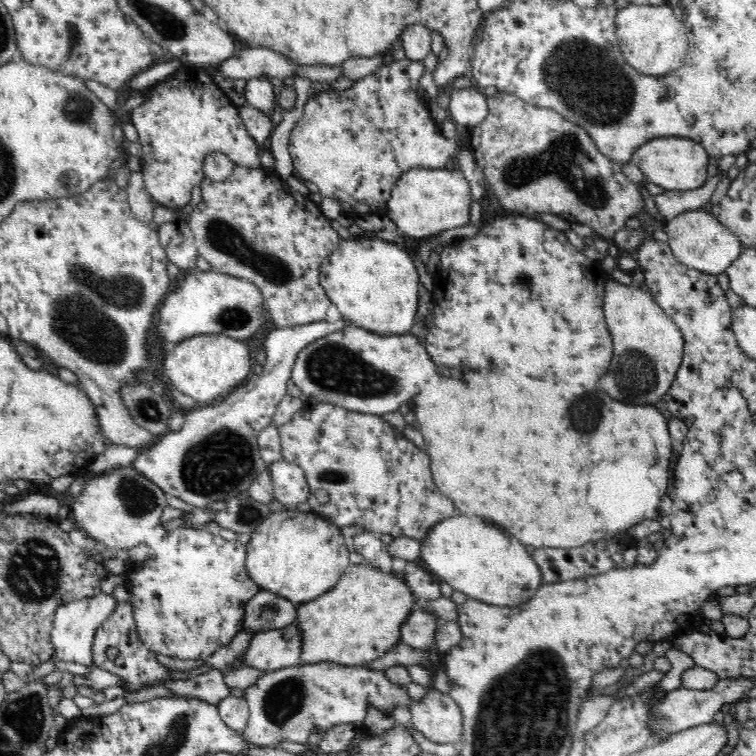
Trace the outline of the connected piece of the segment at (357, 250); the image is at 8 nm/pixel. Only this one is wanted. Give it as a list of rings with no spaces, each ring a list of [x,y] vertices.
[[[378,237],[341,239],[320,266],[320,285],[347,322],[378,335],[402,335],[414,326],[420,281],[406,247]]]

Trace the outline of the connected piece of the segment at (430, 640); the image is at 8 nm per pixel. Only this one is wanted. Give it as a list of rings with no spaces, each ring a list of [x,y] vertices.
[[[425,610],[412,612],[401,626],[400,642],[414,649],[428,650],[435,642],[435,632],[440,626],[438,619]]]

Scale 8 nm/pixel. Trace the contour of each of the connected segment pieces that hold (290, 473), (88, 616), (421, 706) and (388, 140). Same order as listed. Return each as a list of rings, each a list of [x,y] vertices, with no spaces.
[[[283,458],[271,463],[268,469],[276,501],[292,510],[296,510],[298,504],[308,501],[309,485],[305,473],[297,464]]]
[[[100,592],[97,596],[82,598],[63,605],[56,613],[51,630],[51,643],[54,647],[54,659],[64,662],[75,662],[90,667],[92,660],[92,640],[96,628],[108,619],[108,616],[115,610],[117,602],[110,594]]]
[[[436,689],[427,691],[427,695],[409,708],[412,724],[420,735],[436,744],[452,744],[461,740],[463,718],[460,707],[449,693]]]
[[[403,59],[383,65],[368,76],[357,79],[345,90],[313,93],[288,140],[295,174],[316,184],[323,197],[336,198],[343,214],[355,217],[358,214],[386,213],[394,183],[410,169],[444,169],[450,160],[450,150],[446,146],[448,139],[444,139],[446,136],[441,134],[430,116],[427,101],[418,95],[418,80],[424,71],[424,61]]]

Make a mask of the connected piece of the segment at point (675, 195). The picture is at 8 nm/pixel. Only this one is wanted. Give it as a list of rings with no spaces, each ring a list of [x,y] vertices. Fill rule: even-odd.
[[[718,173],[710,177],[700,188],[690,191],[665,191],[654,196],[654,201],[667,223],[684,212],[701,209],[711,200],[713,192],[725,179],[724,175]]]

